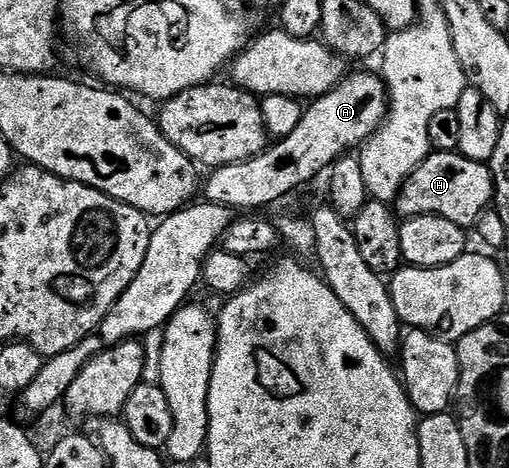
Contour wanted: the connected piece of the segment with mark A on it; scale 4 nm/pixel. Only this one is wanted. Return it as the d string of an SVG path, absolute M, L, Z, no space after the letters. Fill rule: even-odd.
M355 72L352 76L351 73L344 75L343 81L333 90L329 90L329 94L316 96L304 107L301 122L297 122L297 130L293 130L293 134L289 134L283 140L275 140L263 149L260 156L214 169L210 173L211 177L208 180L206 177L205 180L206 203L225 206L232 210L238 210L238 208L259 210L255 208L267 208L270 204L277 203L282 196L287 196L290 192L297 191L302 184L309 183L318 172L326 173L340 156L348 155L352 150L362 146L383 125L387 118L388 103L387 85L384 84L382 75L375 73L374 76L371 72Z

